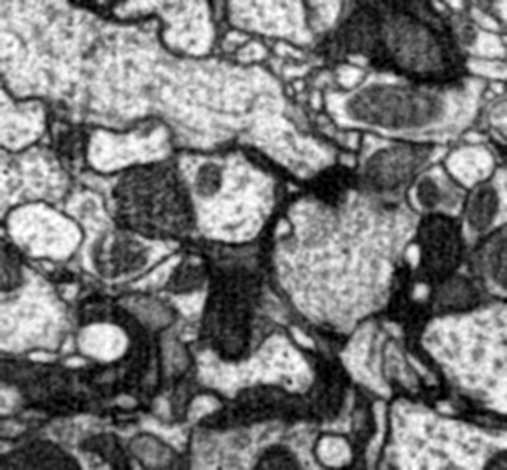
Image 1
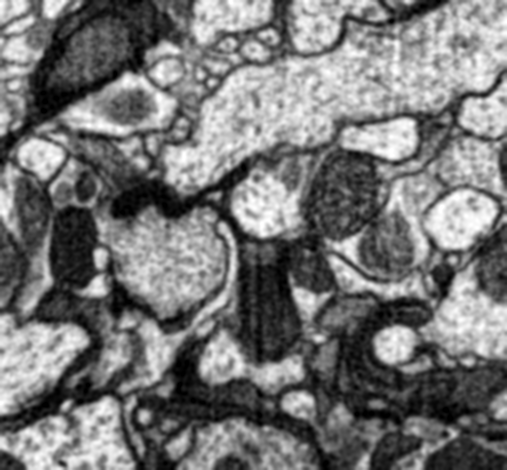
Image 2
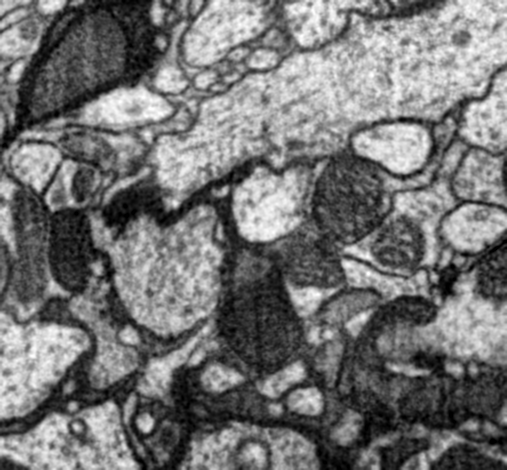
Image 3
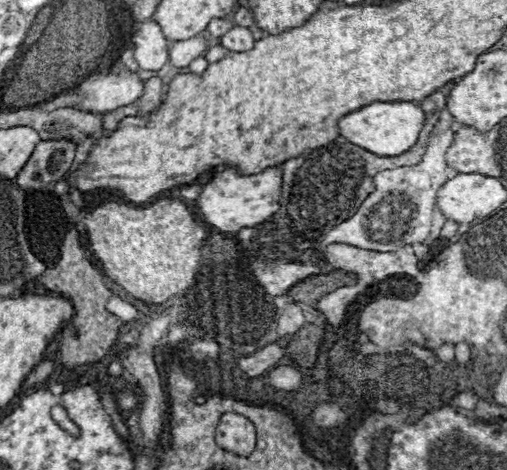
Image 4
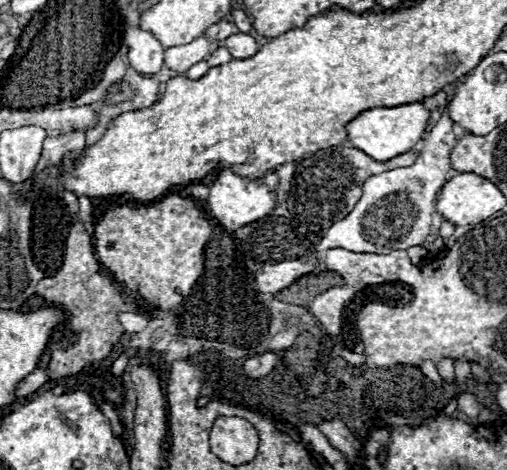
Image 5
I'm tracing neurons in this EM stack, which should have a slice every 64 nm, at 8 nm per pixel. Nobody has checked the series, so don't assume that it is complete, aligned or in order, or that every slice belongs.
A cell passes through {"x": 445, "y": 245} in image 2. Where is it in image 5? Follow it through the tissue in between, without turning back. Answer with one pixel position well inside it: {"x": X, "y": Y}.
{"x": 470, "y": 199}

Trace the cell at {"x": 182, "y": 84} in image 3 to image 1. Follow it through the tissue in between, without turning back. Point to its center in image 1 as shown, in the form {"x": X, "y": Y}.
{"x": 347, "y": 76}

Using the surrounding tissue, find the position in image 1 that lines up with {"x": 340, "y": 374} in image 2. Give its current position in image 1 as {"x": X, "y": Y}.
{"x": 161, "y": 372}

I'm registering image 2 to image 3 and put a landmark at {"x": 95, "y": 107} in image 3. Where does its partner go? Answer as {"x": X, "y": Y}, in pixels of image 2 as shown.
{"x": 96, "y": 107}

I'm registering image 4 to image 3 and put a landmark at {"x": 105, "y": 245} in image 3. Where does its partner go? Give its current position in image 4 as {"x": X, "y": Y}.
{"x": 80, "y": 221}

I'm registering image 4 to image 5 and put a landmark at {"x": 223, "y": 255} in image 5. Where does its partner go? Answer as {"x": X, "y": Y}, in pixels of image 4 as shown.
{"x": 214, "y": 255}

